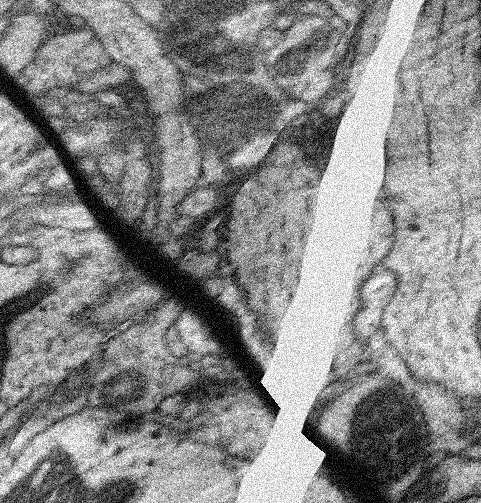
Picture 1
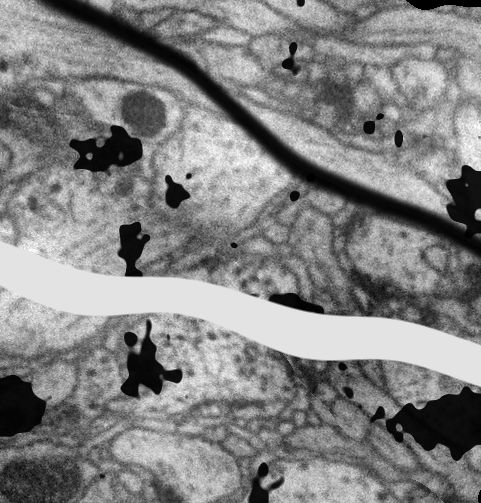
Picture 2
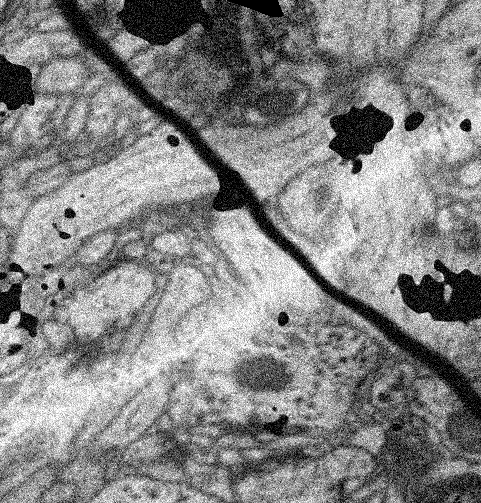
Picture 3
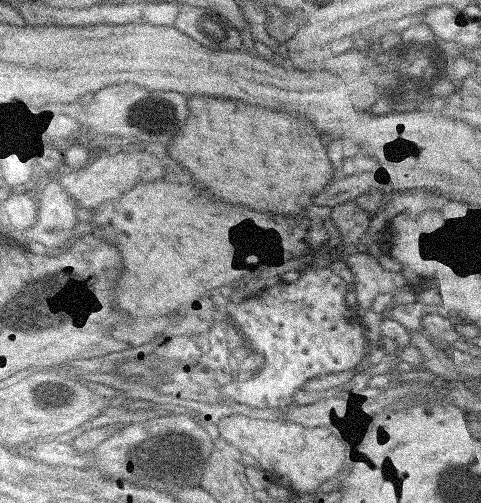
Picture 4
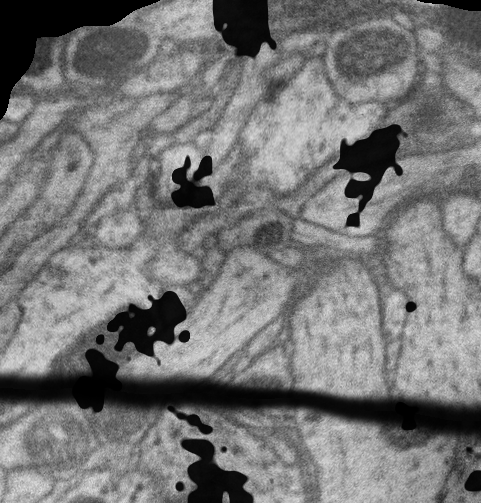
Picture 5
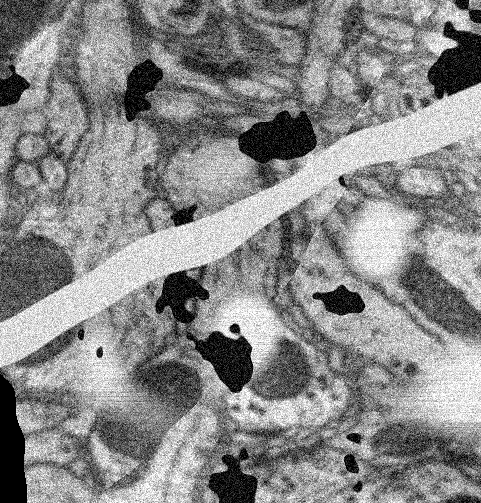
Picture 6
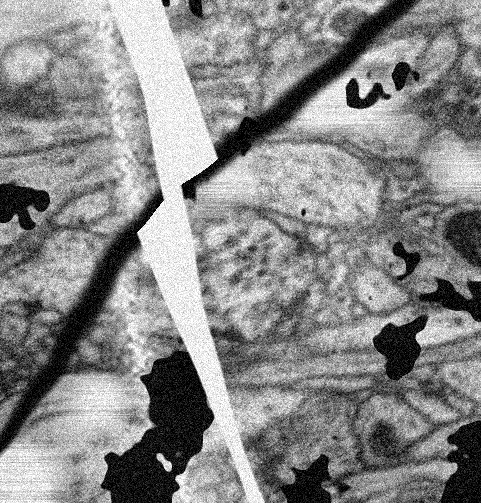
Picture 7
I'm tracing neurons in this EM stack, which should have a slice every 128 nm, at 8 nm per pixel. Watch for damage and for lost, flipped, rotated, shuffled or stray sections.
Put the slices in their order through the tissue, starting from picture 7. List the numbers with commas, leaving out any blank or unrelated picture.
7, 4, 2, 3, 1, 6, 5

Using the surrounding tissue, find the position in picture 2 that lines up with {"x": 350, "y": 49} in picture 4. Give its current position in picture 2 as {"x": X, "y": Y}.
{"x": 313, "y": 64}

